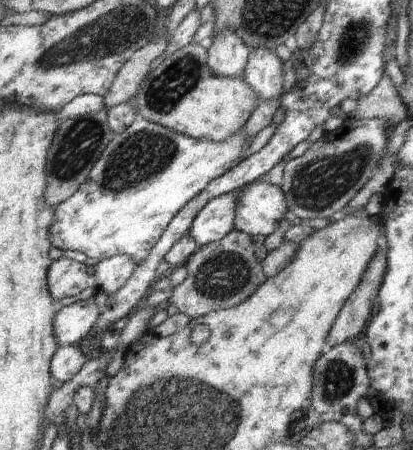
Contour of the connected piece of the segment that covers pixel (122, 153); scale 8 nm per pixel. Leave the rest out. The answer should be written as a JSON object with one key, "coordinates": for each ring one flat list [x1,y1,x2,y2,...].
{"coordinates":[[144,117,138,118,124,133,114,136,90,173,88,181,70,199,55,206,56,219,51,227,53,246,61,250,81,251,100,262,114,256,127,255,140,265,146,261,180,210,201,194,210,182,238,165,248,151,250,142,244,128,224,142,215,142,196,139]]}

